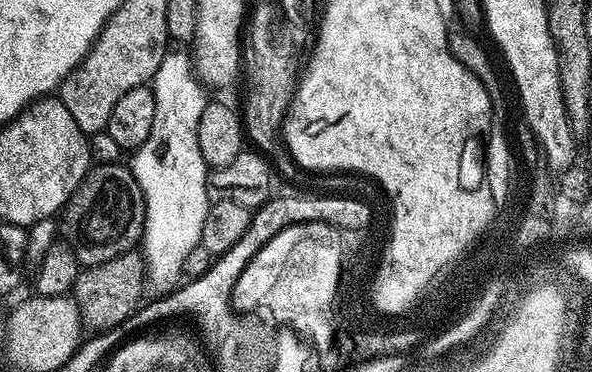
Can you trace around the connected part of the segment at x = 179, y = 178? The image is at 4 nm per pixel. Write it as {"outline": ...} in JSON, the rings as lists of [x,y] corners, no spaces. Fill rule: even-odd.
{"outline":[[[174,51],[165,54],[151,80],[155,95],[155,123],[151,123],[151,135],[132,154],[131,168],[133,177],[139,183],[145,200],[145,232],[143,234],[143,260],[147,270],[148,284],[153,284],[157,291],[169,291],[177,280],[182,280],[187,255],[196,245],[201,244],[203,219],[207,219],[210,207],[207,195],[207,166],[203,151],[199,151],[199,115],[207,104],[206,90],[191,74],[188,58]]]}

